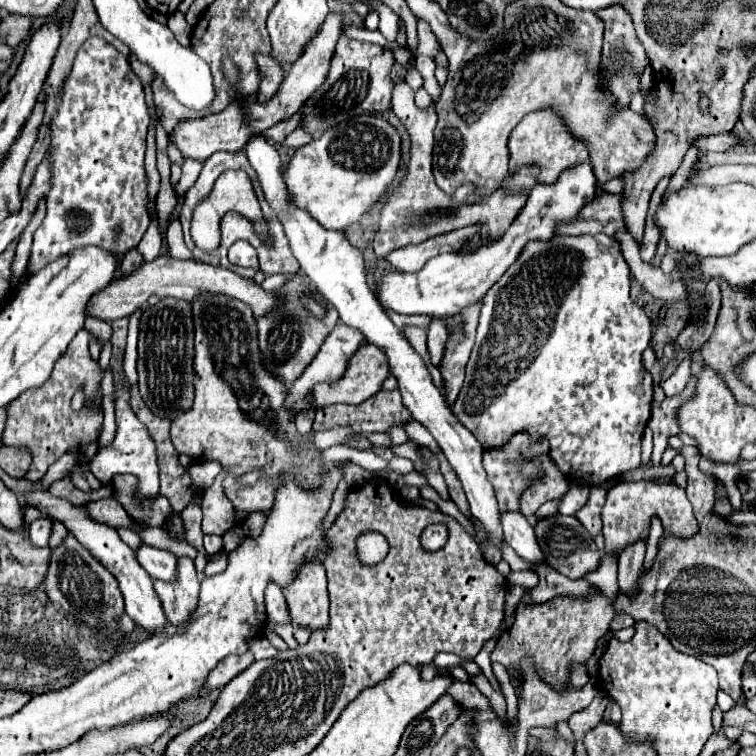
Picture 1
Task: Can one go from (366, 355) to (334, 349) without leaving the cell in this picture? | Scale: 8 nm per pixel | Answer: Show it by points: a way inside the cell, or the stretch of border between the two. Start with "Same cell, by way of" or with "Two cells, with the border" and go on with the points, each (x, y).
Two cells, with the border (312, 408), (311, 402), (307, 399), (312, 389), (318, 383), (333, 383), (335, 380), (340, 380), (341, 376), (344, 376), (349, 358), (365, 343)

